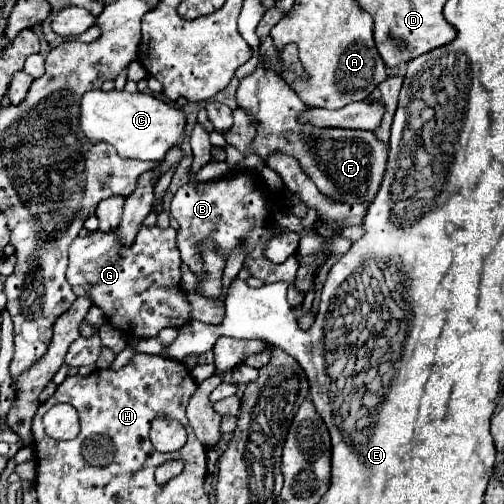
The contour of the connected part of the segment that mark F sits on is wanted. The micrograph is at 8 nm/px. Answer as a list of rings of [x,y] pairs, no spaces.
[[[263,65],[253,75],[241,79],[237,89],[237,105],[249,109],[257,119],[257,135],[249,149],[267,161],[273,153],[285,153],[299,161],[303,173],[317,185],[317,189],[339,203],[371,203],[379,191],[385,163],[387,145],[375,137],[373,131],[355,129],[323,129],[299,119],[301,113],[309,111],[299,95],[273,71],[265,71]]]

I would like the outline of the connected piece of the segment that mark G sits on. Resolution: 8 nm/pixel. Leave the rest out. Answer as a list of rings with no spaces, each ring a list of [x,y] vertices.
[[[141,225],[135,241],[131,245],[121,245],[119,229],[113,231],[93,231],[87,237],[77,237],[69,245],[69,267],[67,281],[73,287],[77,297],[87,295],[93,305],[103,309],[109,323],[129,337],[155,337],[163,327],[181,329],[191,321],[191,303],[187,301],[185,291],[181,289],[181,257],[177,249],[177,231],[167,227],[145,227]]]

